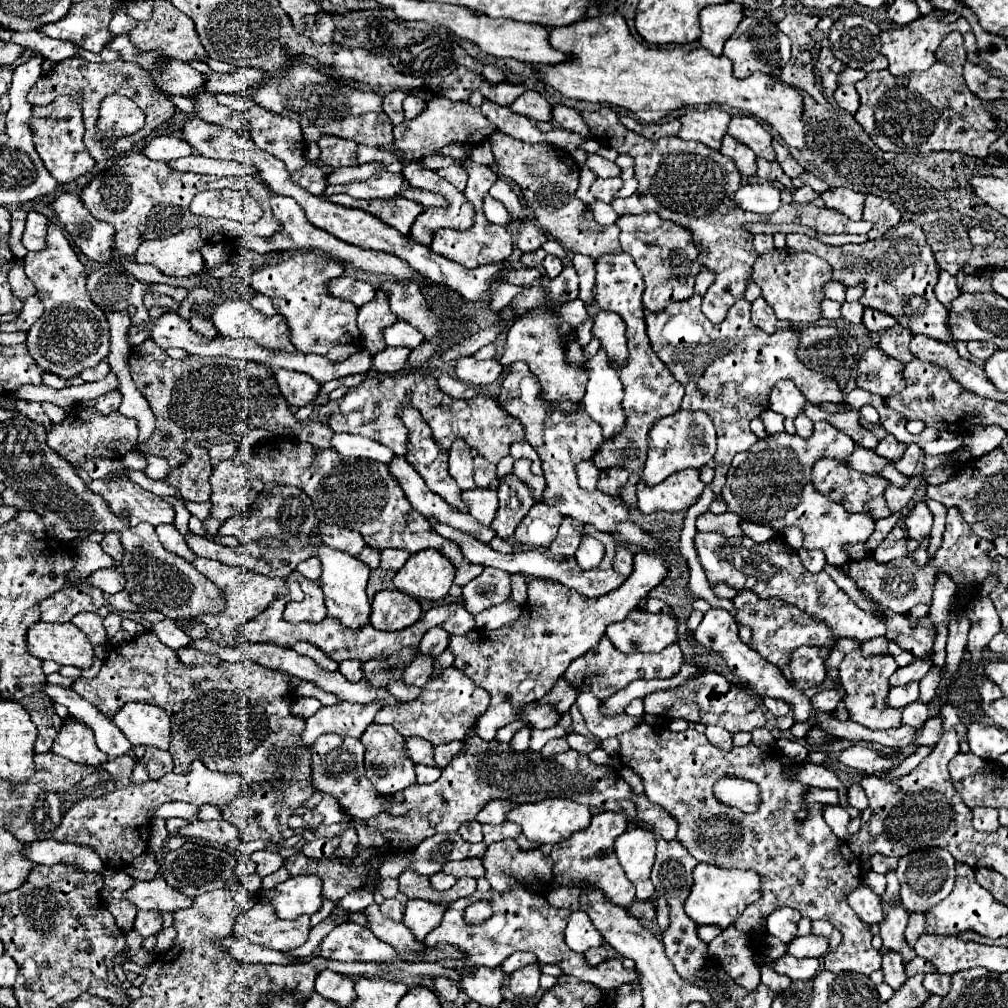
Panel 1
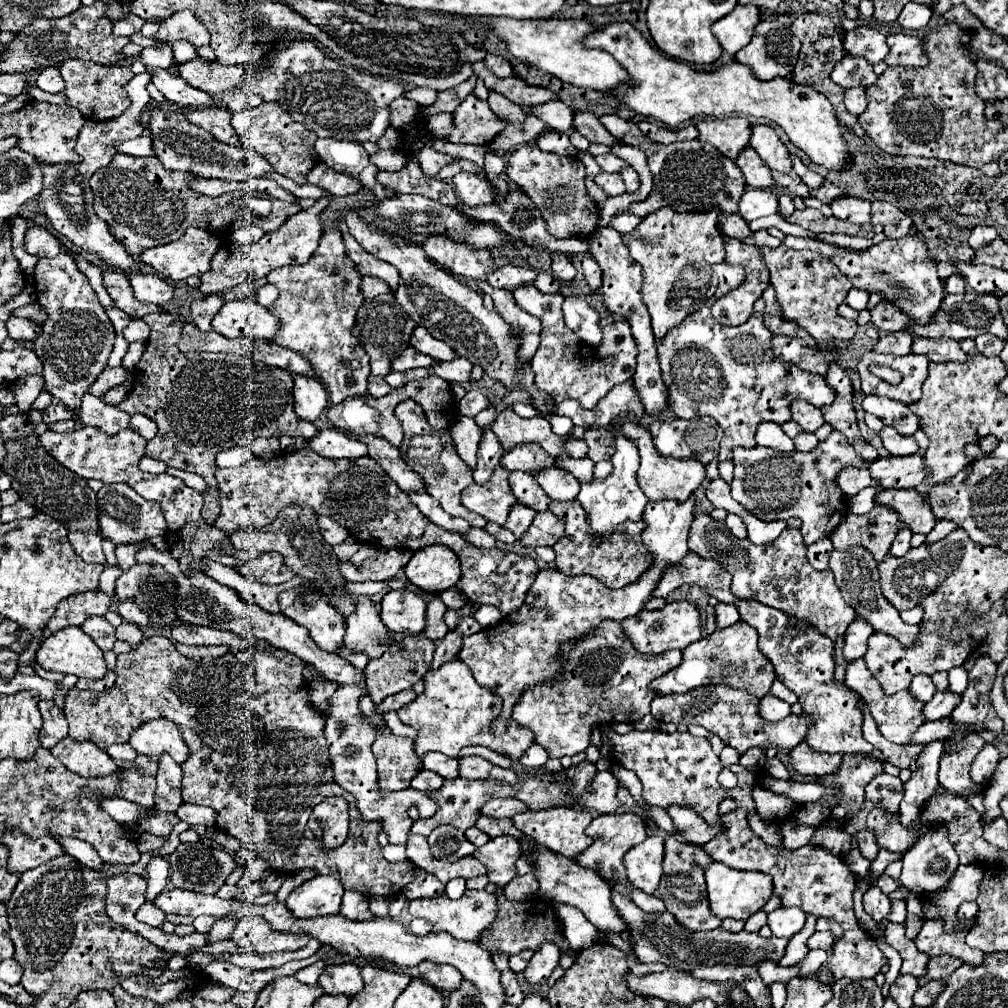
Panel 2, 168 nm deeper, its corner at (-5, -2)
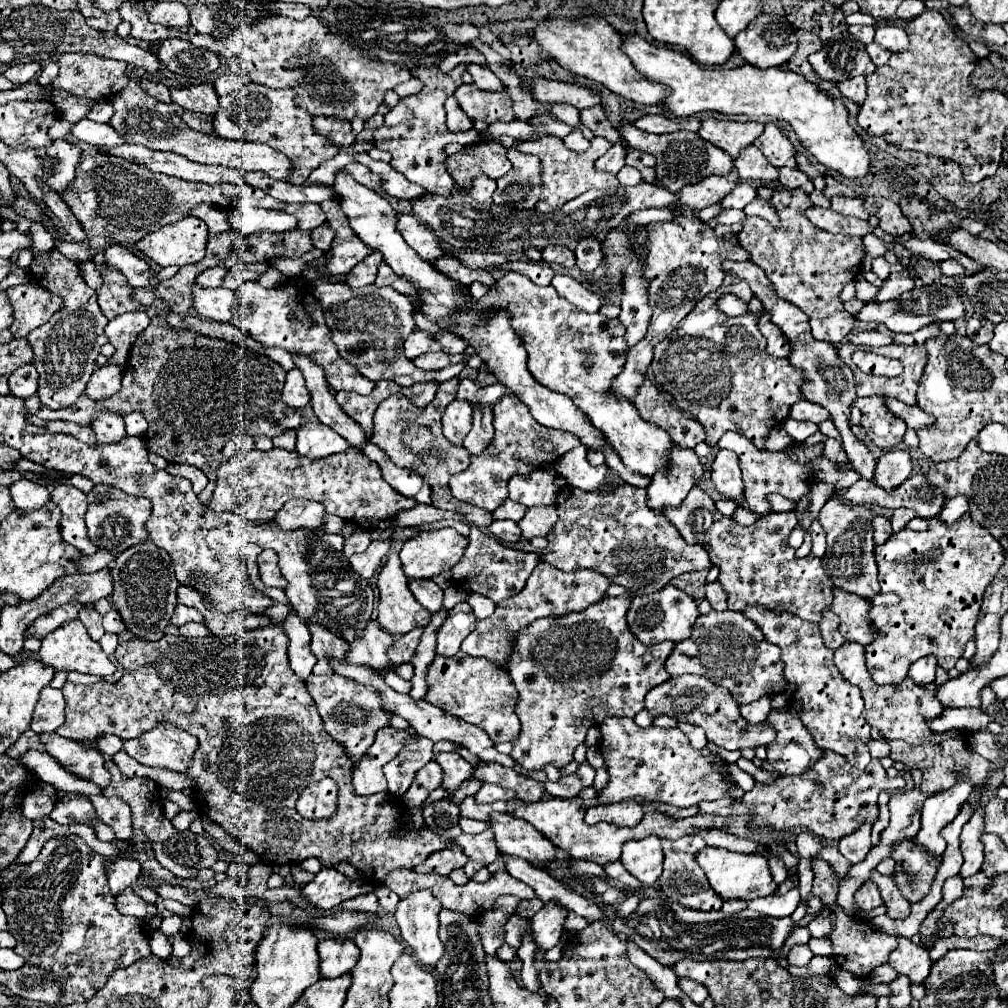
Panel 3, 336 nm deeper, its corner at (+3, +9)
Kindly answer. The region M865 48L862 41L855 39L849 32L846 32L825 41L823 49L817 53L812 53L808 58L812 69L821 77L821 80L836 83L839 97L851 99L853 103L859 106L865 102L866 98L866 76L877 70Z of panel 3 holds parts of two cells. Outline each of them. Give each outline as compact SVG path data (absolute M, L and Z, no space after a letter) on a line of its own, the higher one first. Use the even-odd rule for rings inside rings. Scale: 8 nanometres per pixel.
M849 32L836 35L824 42L823 49L808 58L821 80L840 81L858 76L869 76L877 70L865 51L865 44Z
M866 76L852 77L836 84L839 97L851 99L853 103L862 105L866 98Z

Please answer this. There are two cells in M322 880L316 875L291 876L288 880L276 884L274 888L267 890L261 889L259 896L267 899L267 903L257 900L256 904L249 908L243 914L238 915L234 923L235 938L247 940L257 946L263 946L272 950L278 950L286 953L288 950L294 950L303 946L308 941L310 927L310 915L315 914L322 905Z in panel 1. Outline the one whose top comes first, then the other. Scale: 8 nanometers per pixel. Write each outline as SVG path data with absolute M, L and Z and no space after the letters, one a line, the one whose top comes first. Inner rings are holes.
M316 875L291 876L274 888L261 889L259 896L267 899L276 916L294 920L302 914L312 915L322 905L322 880Z
M257 900L252 908L238 915L233 928L235 938L286 953L308 941L310 915L283 920L276 916L271 904Z

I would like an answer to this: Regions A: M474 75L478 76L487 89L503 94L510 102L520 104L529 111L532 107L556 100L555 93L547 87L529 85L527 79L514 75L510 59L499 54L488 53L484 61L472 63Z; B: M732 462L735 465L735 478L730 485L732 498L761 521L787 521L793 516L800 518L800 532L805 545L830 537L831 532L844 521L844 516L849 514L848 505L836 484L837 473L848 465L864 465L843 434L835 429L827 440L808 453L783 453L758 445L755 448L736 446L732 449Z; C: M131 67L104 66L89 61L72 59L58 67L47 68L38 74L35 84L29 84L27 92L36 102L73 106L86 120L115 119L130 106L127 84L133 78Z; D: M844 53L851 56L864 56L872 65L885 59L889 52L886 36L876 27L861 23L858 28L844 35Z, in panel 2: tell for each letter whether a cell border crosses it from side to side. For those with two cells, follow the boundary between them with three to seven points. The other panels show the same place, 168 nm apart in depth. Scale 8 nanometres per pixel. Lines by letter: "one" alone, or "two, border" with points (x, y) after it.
A: two, border (484, 60), (484, 63), (495, 74), (500, 76), (513, 75)
B: one
C: two, border (58, 67), (60, 76), (65, 84), (63, 89), (52, 93), (44, 91), (34, 84)
D: one

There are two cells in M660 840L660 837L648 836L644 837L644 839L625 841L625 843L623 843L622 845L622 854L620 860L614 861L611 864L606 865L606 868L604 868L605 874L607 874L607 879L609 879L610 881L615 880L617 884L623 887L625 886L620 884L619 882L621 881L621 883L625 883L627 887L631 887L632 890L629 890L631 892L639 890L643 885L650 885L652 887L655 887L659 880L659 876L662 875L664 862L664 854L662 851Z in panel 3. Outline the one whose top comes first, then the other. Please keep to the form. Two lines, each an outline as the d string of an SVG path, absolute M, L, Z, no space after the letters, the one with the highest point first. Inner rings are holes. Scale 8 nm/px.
M660 837L625 841L622 845L621 864L643 885L657 885L662 875L664 854Z
M620 860L606 865L604 870L605 874L607 874L607 879L610 881L615 880L617 884L623 887L625 886L619 882L621 881L621 883L625 883L627 887L631 887L632 890L629 890L631 892L635 892L642 887L642 884L639 882L639 880L636 880L636 877L632 876L631 873L628 873L627 869L623 867L623 864L621 864Z

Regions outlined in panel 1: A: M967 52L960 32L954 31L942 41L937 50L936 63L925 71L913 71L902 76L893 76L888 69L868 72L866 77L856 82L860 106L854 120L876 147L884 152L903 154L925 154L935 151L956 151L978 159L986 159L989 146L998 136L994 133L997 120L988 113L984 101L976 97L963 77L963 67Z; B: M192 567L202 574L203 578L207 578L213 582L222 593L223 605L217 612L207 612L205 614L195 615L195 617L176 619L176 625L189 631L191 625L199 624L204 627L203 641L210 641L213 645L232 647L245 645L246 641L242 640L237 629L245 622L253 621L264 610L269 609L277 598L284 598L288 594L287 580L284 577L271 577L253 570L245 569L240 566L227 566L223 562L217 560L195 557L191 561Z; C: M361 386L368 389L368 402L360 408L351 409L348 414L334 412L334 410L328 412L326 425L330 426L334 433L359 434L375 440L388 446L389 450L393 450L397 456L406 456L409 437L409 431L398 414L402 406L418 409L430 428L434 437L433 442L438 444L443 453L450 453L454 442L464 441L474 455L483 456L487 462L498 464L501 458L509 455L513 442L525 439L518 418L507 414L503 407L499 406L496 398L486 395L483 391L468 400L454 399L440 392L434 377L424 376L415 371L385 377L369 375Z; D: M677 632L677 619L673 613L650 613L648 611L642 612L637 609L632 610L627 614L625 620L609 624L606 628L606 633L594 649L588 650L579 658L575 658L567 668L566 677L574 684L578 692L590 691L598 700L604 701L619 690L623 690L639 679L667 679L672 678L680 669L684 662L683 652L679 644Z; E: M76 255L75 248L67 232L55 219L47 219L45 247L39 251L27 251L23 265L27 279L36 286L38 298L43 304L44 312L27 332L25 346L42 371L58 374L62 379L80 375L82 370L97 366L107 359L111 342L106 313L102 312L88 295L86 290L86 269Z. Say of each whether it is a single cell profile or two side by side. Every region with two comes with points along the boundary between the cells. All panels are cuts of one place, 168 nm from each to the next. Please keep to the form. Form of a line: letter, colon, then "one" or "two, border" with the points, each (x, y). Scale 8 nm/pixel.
A: one
B: one
C: one
D: two, border (606, 635), (609, 641), (619, 651), (624, 653), (656, 652), (666, 645), (676, 643)
E: one

